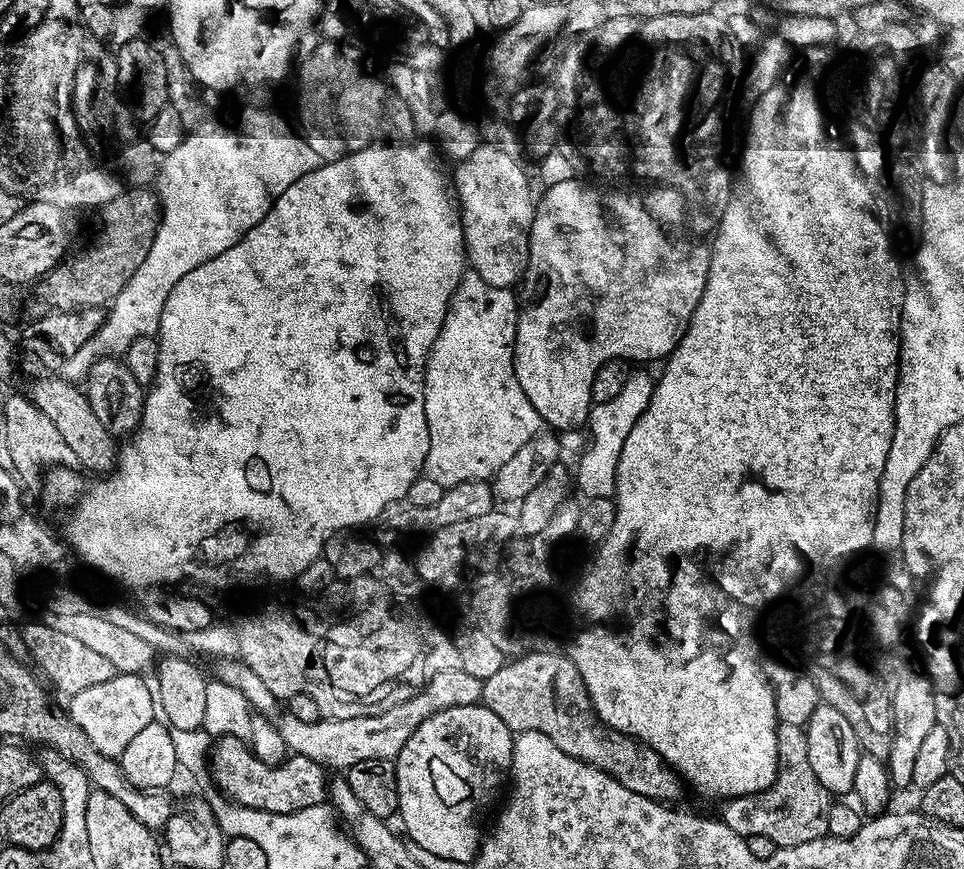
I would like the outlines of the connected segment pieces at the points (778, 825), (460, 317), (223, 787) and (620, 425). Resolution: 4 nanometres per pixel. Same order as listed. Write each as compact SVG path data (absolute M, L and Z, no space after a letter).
M777 723L776 737L778 738L778 758L780 769L776 771L776 781L765 792L750 794L749 796L735 796L732 800L725 800L719 805L718 819L732 825L735 833L747 838L753 836L790 836L786 838L807 838L829 835L824 826L824 808L830 810L833 797L818 782L814 770L810 767L810 746L806 746L806 734L801 726Z
M471 270L461 275L456 294L448 305L444 325L440 327L438 338L428 355L428 366L424 370L424 409L426 426L430 430L430 446L422 472L427 479L445 488L495 477L500 468L506 466L506 462L510 462L510 458L514 458L514 454L518 454L518 450L522 450L522 446L526 446L526 442L533 440L541 431L540 415L534 406L530 406L530 398L522 394L522 386L518 386L512 365L517 315L518 296L513 289L495 288Z
M233 736L219 737L213 743L210 780L231 803L253 807L254 810L273 811L274 814L294 814L295 811L325 803L329 795L329 779L323 765L304 755L292 754L271 768L252 753L245 741Z
M629 371L626 386L622 386L622 390L614 398L610 398L610 402L591 409L586 428L592 431L592 437L588 440L588 449L580 456L580 465L574 468L575 487L577 489L580 487L588 500L615 497L618 458L622 454L622 446L626 446L630 430L634 430L638 418L646 410L652 397L653 387L653 377L647 371Z

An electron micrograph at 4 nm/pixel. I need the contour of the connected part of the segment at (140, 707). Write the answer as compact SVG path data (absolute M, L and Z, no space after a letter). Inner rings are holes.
M117 674L110 682L102 682L98 686L89 686L79 694L67 697L66 711L69 718L86 734L86 738L94 744L104 756L118 758L126 746L144 727L154 722L152 715L157 715L158 704L146 688L144 676L140 674Z

